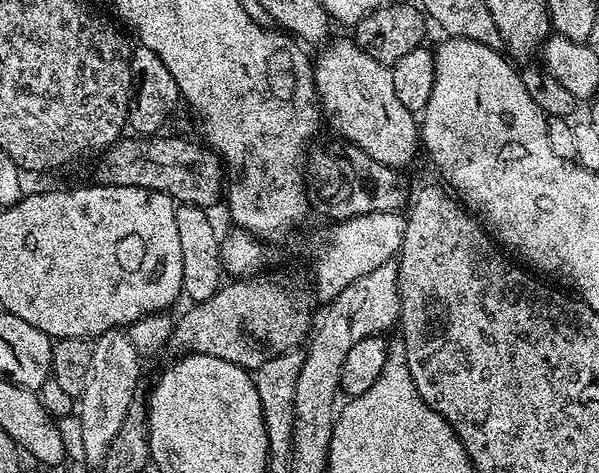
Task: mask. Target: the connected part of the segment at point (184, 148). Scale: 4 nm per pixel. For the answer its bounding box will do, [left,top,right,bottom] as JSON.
[92,134,227,208]

